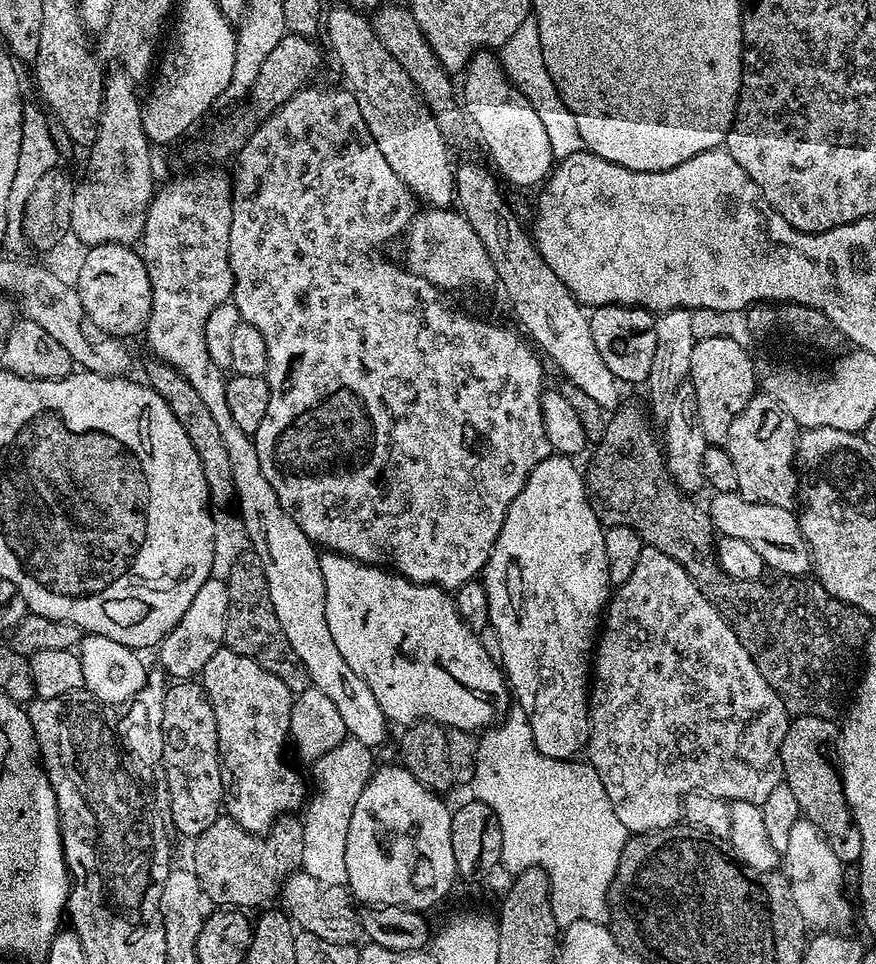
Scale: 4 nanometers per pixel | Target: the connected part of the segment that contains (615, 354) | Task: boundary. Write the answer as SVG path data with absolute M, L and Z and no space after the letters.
M607 304L591 309L588 321L590 334L594 334L594 346L598 346L598 354L602 354L606 370L610 370L610 374L614 374L617 381L625 385L643 385L650 374L650 366L654 363L654 346L658 343L658 338L654 338L656 316L644 308Z

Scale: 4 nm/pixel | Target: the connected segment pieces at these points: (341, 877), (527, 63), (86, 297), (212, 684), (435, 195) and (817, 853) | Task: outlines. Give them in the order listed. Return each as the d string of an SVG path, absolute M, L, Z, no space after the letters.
M346 738L342 743L317 759L312 768L318 792L309 799L302 818L303 848L301 869L327 885L347 883L346 836L350 818L364 786L376 769L373 749L357 740Z
M530 18L522 22L522 26L518 26L514 38L510 38L499 49L498 59L504 75L538 110L538 119L542 121L542 127L550 138L553 157L561 161L570 154L585 151L582 134L578 134L578 122L574 122L574 114L570 114L566 102L562 102L562 94L558 94L558 86L554 86L554 78L550 78L550 70L546 70L546 58L542 58L542 42L538 38L535 19Z
M93 244L87 249L84 261L76 272L74 287L82 304L87 323L108 336L129 338L135 332L143 333L148 327L150 306L152 305L152 287L146 274L144 259L135 247L126 244Z
M219 648L214 654L214 658L210 658L210 662L206 662L202 673L202 683L208 697L210 698L210 706L214 706L214 722L218 726L218 750L220 751L220 773L222 774L222 786L224 787L224 799L222 801L223 811L234 822L238 822L238 826L245 828L247 832L253 834L263 834L276 823L277 820L287 817L295 808L303 809L306 804L306 795L304 796L304 780L284 761L284 744L289 743L290 737L288 727L290 726L290 714L292 713L292 702L294 694L286 686L286 682L282 682L282 678L274 678L274 674L270 674L270 670L262 670L262 666L258 666L258 662L254 662L250 658L246 658L242 654L234 654L234 650L229 648Z
M351 6L345 8L327 9L326 19L322 24L323 31L328 31L328 44L340 63L340 72L344 75L343 83L347 91L358 102L358 110L362 110L362 122L366 122L366 130L370 130L370 138L382 150L382 158L390 165L390 170L402 178L404 185L411 190L421 205L432 208L446 208L453 203L456 190L456 174L452 156L448 153L449 143L445 140L442 130L438 130L438 122L434 114L424 105L424 100L418 94L414 82L410 82L410 74L394 62L390 50L378 42L372 29L371 19L363 11Z
M803 818L794 822L794 827L790 830L790 842L782 853L782 871L788 877L794 906L798 906L798 914L813 933L840 934L852 924L854 904L842 890L844 866L834 855L834 850L830 850L830 842L826 842L814 822Z

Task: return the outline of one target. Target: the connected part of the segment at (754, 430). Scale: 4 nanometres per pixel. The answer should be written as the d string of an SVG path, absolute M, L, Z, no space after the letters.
M757 394L744 410L730 422L730 434L726 441L726 447L730 454L730 459L734 462L736 473L738 474L738 486L736 491L748 500L762 502L763 504L783 504L789 503L788 499L795 497L798 492L798 473L796 466L796 442L797 425L784 412L784 407L780 405L772 396L767 394Z

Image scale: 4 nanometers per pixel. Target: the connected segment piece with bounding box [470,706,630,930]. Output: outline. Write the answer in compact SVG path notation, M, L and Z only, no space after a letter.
M512 706L499 723L479 737L476 769L470 785L471 795L486 802L502 826L500 863L503 871L519 874L528 868L540 868L548 875L548 901L556 927L560 930L579 920L603 924L609 919L608 887L618 870L622 850L630 835L626 826L618 822L610 798L606 798L602 778L598 778L591 764L580 762L576 758L559 760L542 754L534 742L526 714L518 706Z

